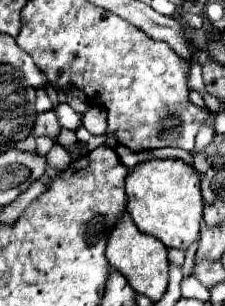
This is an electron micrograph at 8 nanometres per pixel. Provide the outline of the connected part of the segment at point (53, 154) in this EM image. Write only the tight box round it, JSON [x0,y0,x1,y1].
[47,146,69,170]

